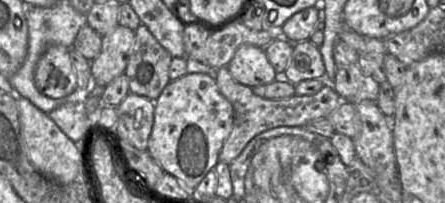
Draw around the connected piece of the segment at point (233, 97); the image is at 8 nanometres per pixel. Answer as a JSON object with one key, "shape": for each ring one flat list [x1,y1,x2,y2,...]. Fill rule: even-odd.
{"shape":[[226,67,216,70,216,84,222,95,233,107,232,130,219,152,219,161,231,163,258,134,281,126,303,127,312,120,327,118,342,101,331,85,325,85,313,95,293,95,283,99,266,99,256,95,251,87,245,86,231,76]]}

